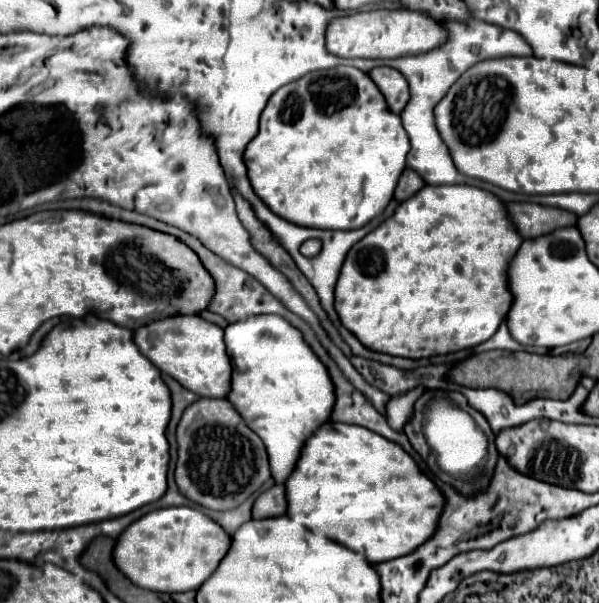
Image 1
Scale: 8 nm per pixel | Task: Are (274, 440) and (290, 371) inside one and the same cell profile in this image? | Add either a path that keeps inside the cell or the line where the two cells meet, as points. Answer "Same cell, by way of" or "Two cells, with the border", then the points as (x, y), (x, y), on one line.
Same cell, by way of (278, 395), (277, 371)

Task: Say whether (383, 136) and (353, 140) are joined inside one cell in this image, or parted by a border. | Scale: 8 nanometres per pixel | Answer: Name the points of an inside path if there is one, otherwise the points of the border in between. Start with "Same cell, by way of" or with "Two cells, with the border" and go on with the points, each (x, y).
Same cell, by way of (377, 133)

